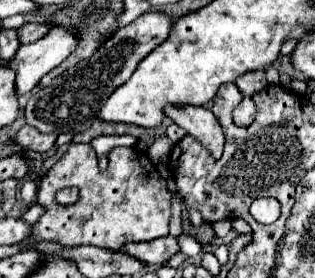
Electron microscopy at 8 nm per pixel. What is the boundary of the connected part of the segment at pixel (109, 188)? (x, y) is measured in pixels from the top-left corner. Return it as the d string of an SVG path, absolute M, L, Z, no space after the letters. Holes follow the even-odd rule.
M71 144L67 152L59 158L57 164L41 178L37 204L43 206L43 216L31 228L31 234L23 244L17 244L25 250L35 242L55 242L61 248L73 248L79 244L91 244L99 248L121 250L127 242L149 242L169 234L169 216L171 216L171 192L161 182L155 164L143 162L145 154L117 146L109 152L109 168L101 172L97 168L97 156L91 144ZM77 186L79 200L69 206L61 206L55 200L55 194L63 188Z

